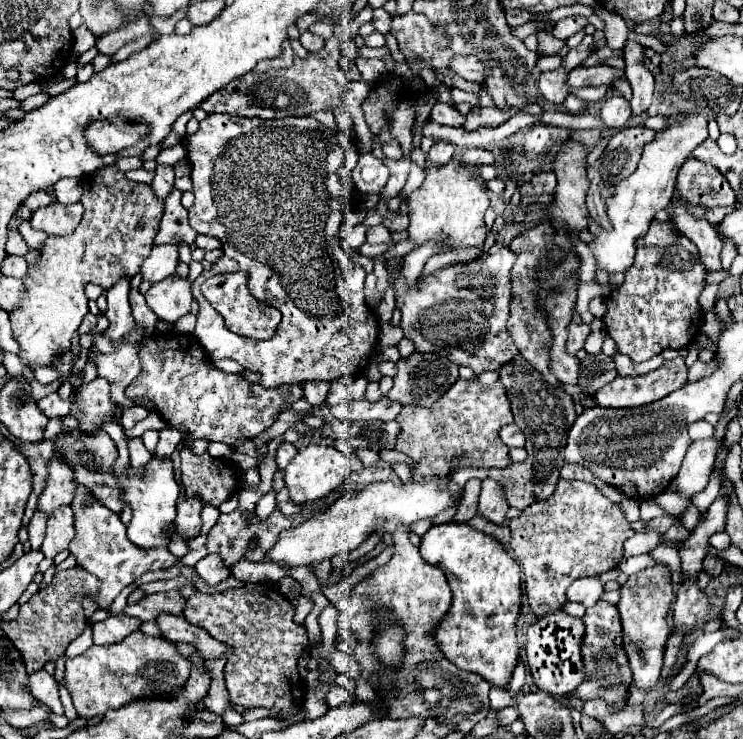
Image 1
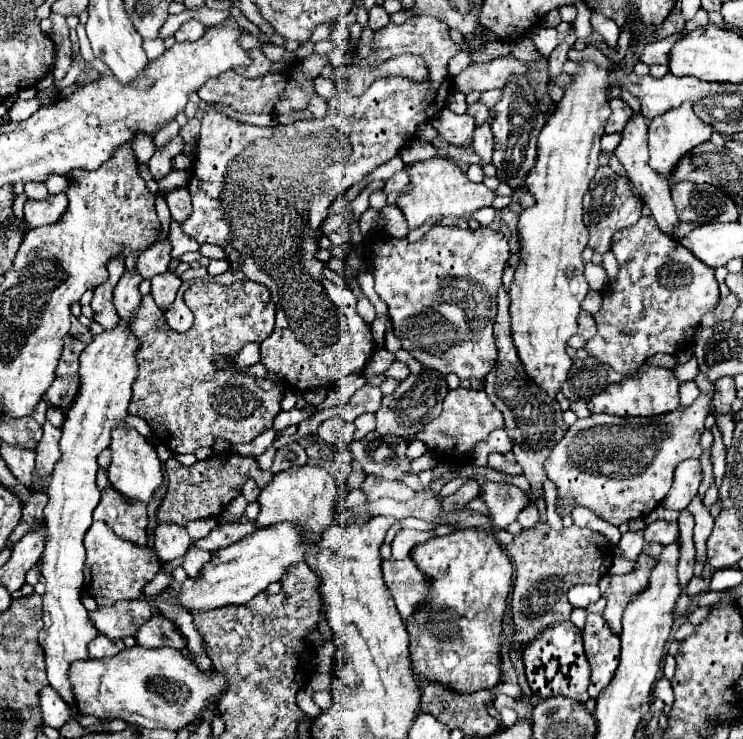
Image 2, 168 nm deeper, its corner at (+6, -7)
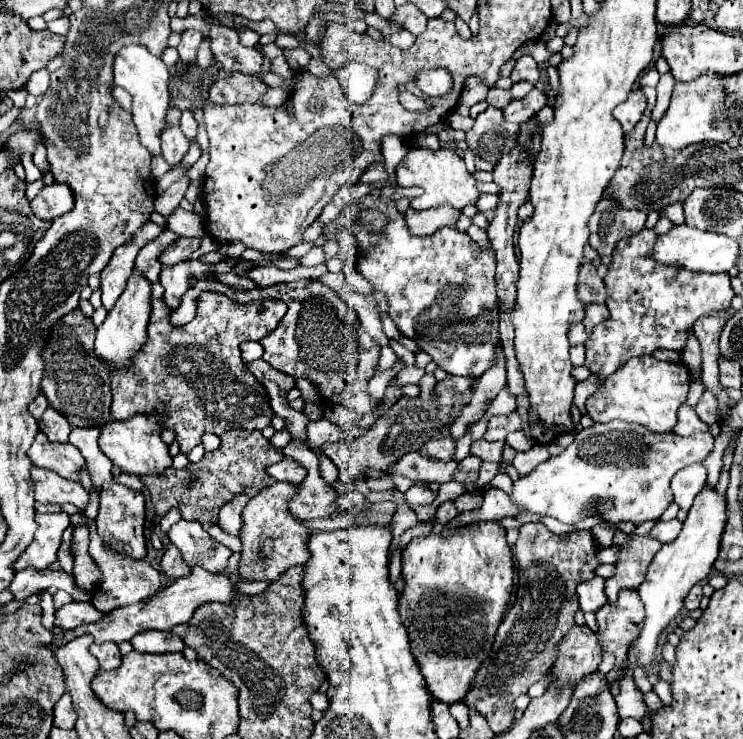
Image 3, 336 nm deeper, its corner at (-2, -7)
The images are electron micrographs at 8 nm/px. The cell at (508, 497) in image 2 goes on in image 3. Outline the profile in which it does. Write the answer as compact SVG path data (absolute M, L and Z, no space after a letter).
M625 421L595 423L593 427L579 431L575 435L575 441L565 449L565 453L561 453L557 457L549 457L535 471L531 471L529 475L515 481L513 493L509 497L523 511L549 515L549 517L555 517L569 525L581 521L585 517L585 507L589 505L589 501L593 497L599 497L601 501L613 501L611 513L607 513L607 517L603 517L605 521L633 521L633 523L641 525L643 521L649 521L649 519L655 521L663 515L663 511L673 501L673 493L669 487L671 477L679 469L683 469L691 463L703 461L703 457L707 457L707 453L711 453L711 445L713 445L713 435L705 433L705 431L695 431L689 437L679 437L675 433L657 435L657 433L643 429L641 425L631 425Z

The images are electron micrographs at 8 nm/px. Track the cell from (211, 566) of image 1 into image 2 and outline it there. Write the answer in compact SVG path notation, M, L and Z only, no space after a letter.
M191 545L191 549L187 551L185 555L185 561L183 561L183 569L185 573L191 577L191 579L199 579L201 577L201 569L203 565L211 561L211 553L209 551L203 551L203 549L197 549L195 545Z

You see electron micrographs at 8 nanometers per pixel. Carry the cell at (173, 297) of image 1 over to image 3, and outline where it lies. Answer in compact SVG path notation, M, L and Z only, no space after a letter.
M189 259L189 261L179 261L175 265L163 265L161 269L161 285L165 287L163 301L171 307L177 309L181 303L181 295L195 285L199 279L215 279L215 271L211 265L199 261L199 259Z

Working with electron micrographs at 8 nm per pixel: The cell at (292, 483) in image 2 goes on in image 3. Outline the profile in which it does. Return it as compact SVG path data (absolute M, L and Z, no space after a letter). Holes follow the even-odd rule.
M275 483L263 489L263 493L255 495L245 505L241 513L243 525L239 531L239 539L243 547L241 547L241 561L239 561L237 573L241 581L277 581L281 573L285 573L289 567L303 565L309 559L305 541L311 533L307 531L307 527L303 527L301 521L295 521L287 513L287 497L293 497L297 491L299 491L297 485ZM267 541L273 541L273 549L271 553L263 555L263 547Z

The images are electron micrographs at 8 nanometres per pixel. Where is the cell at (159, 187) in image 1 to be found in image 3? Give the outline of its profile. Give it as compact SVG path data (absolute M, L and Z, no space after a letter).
M167 127L161 133L161 149L163 149L163 159L173 167L187 155L189 139L181 133L179 127Z

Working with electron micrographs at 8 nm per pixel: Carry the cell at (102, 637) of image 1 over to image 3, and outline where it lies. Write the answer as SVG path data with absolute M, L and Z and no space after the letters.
M93 643L93 645L89 645L89 651L91 651L91 655L97 657L101 669L117 669L121 665L121 653L119 653L117 645Z

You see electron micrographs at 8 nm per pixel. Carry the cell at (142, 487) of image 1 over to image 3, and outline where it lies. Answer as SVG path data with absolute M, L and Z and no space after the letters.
M133 415L123 421L111 421L103 425L99 435L101 451L123 471L129 475L159 475L167 467L171 467L171 455L167 445L161 439L161 423L159 415Z

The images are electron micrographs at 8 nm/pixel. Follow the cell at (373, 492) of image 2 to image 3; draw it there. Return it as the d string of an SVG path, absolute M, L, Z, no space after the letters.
M413 485L405 492L404 497L409 505L429 505L436 499L437 492L433 492L428 486Z

